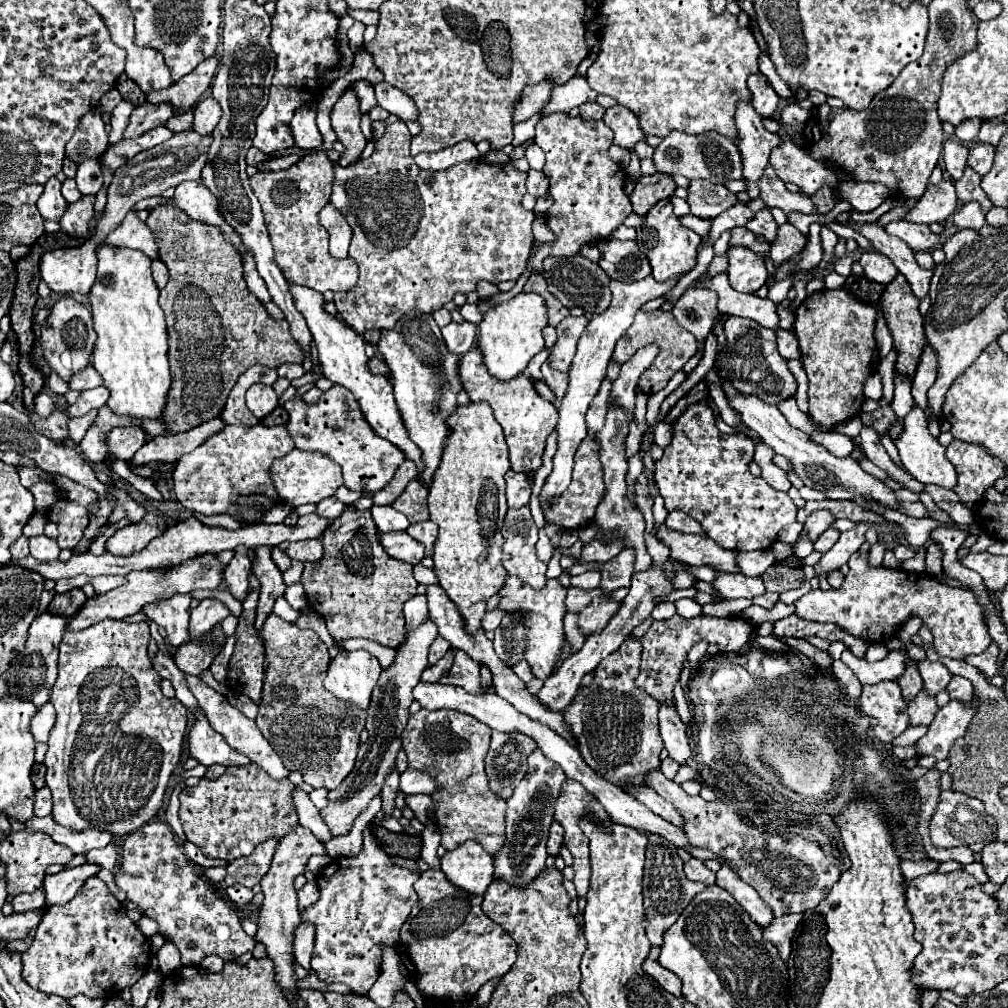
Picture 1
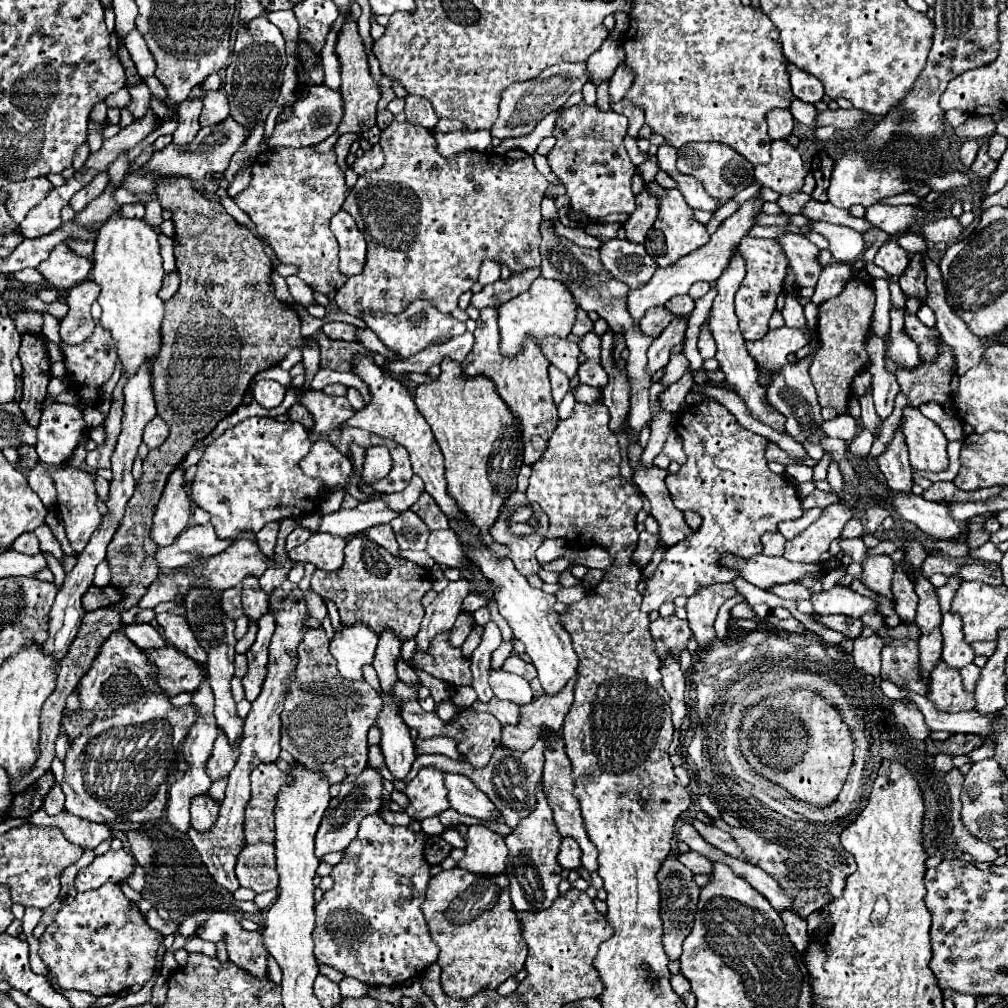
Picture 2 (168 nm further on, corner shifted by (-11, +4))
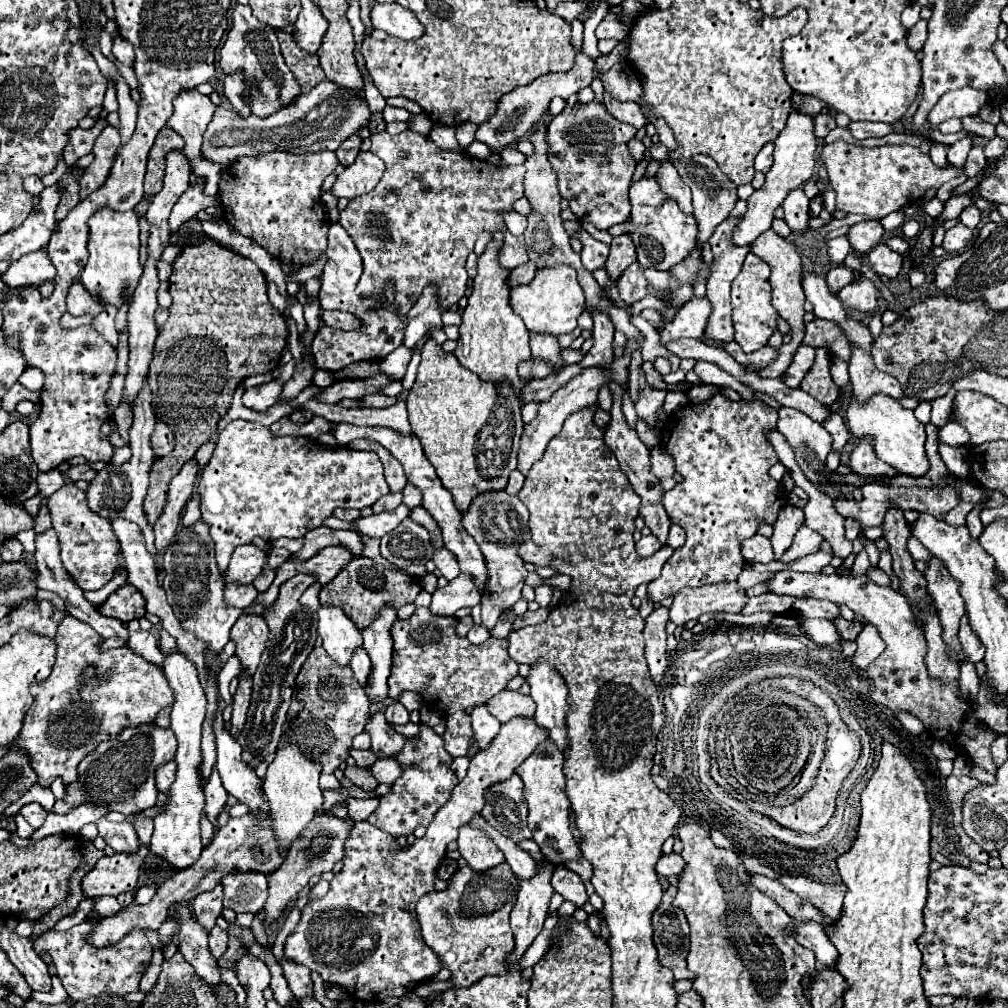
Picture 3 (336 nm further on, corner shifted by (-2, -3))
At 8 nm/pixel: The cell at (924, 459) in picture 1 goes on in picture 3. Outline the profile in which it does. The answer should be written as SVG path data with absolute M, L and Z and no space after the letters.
M881 392L873 394L865 402L857 402L855 398L851 398L846 410L846 420L853 436L859 440L871 438L875 456L895 470L913 476L923 476L929 470L929 460L925 454L925 426L915 418L913 410L903 408L901 402L897 402L895 398Z

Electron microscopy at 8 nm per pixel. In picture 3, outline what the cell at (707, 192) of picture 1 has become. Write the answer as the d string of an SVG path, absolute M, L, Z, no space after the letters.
M663 162L655 178L657 178L659 186L663 188L663 192L665 192L667 196L671 196L671 198L677 200L677 204L679 204L679 208L683 208L683 212L687 212L687 214L693 212L693 208L691 208L691 190L689 190L689 186L679 178L677 170L673 168L673 164Z

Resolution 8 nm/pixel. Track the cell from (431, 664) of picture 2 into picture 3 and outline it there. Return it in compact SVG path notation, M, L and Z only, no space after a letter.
M417 608L407 620L395 620L391 626L393 666L387 680L389 698L397 700L401 692L411 690L447 714L447 732L443 734L443 740L453 758L467 756L469 752L473 732L471 714L467 710L485 704L519 672L515 660L507 656L507 640L491 636L481 646L473 646L465 636L457 636L455 628L455 616L437 616L429 608Z

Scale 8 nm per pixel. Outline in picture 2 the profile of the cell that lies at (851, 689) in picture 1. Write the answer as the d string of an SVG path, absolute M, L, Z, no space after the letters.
M878 635L854 639L852 657L854 657L856 667L874 679L880 677L880 649L882 647L884 643L882 643L882 637Z

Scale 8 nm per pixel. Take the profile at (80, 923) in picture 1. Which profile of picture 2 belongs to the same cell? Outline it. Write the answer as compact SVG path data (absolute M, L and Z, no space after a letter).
M108 883L102 885L100 889L78 893L72 903L64 905L58 911L54 923L50 923L44 935L40 937L38 955L48 967L46 979L54 981L60 989L78 989L102 997L102 995L116 995L132 987L134 983L144 985L146 981L150 981L154 975L158 943L160 943L160 933L146 923L138 907L134 907L134 903L126 899L120 885Z

